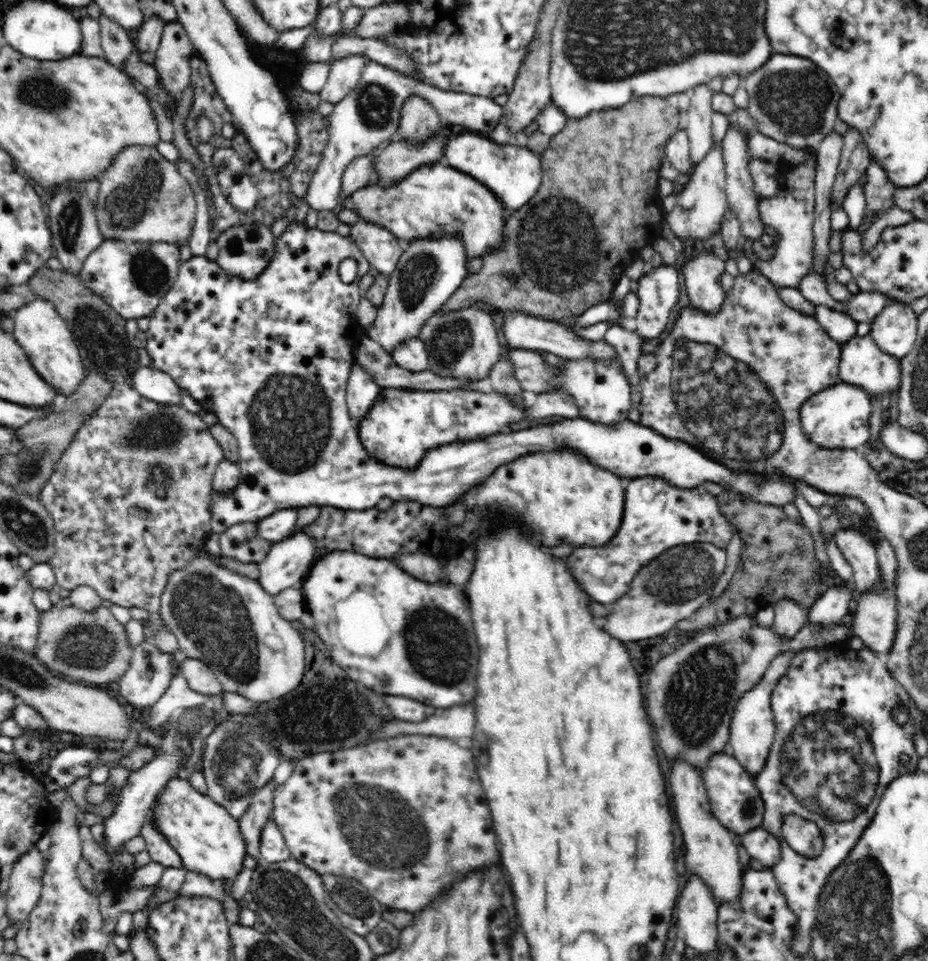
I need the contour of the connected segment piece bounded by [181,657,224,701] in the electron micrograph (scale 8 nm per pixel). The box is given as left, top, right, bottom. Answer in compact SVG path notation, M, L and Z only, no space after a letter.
M186 657L181 665L183 676L186 678L189 687L203 695L208 695L212 701L223 690L221 682L212 673L212 670L196 658Z

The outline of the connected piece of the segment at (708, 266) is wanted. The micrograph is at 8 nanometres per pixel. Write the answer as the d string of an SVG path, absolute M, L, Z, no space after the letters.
M711 250L701 251L682 262L684 290L690 305L706 313L715 313L724 302L720 276L725 272L725 261Z

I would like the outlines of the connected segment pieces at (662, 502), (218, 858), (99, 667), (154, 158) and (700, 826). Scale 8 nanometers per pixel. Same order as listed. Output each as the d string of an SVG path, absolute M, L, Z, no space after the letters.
M664 477L631 478L625 489L624 508L622 526L616 536L599 547L588 545L576 547L566 560L570 571L578 581L578 585L586 591L586 596L603 605L612 605L618 598L622 598L628 592L630 582L634 580L638 570L665 550L693 542L712 543L725 549L732 540L734 529L726 516L722 515L720 505L718 505L718 497L708 492L702 484L691 489L684 489L674 487Z
M172 777L157 796L153 806L152 820L155 827L167 838L174 850L182 859L183 868L189 872L196 872L209 876L213 882L232 879L244 869L243 858L246 856L246 845L237 819L235 819L221 804L214 802L207 794L198 793L189 779Z
M60 605L41 612L38 646L36 646L33 654L48 670L72 682L103 686L106 682L117 683L126 674L129 670L133 649L130 647L124 624L112 615L108 607L100 605L96 610L86 611L78 609L74 605Z
M130 145L114 155L111 165L100 178L100 192L96 202L98 227L105 239L120 239L146 244L169 242L178 245L188 244L194 226L196 203L190 184L178 173L174 161L167 160L156 149L148 145Z
M682 757L673 762L668 778L672 808L680 822L686 847L685 866L688 874L701 876L702 881L711 889L718 907L722 904L736 904L742 893L744 874L738 861L738 848L730 831L712 814L702 771Z

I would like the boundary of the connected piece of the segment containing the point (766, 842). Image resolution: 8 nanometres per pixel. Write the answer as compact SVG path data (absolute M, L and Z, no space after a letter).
M763 827L744 833L741 844L752 859L759 860L766 869L771 869L781 857L779 840Z

